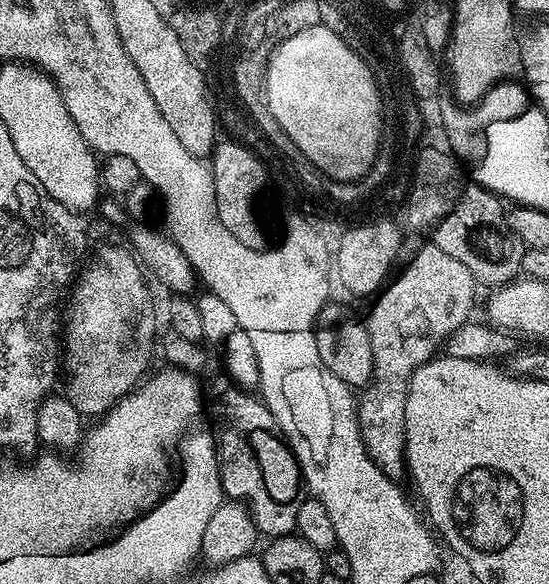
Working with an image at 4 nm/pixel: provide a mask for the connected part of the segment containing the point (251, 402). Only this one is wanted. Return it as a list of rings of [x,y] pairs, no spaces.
[[[230,378],[215,380],[211,384],[209,412],[217,425],[215,453],[221,474],[223,495],[228,500],[238,500],[246,504],[251,513],[258,513],[259,498],[266,497],[265,477],[261,475],[261,466],[257,466],[257,454],[251,445],[252,432],[262,432],[276,427],[273,414],[262,399],[255,400],[250,391],[244,390]]]

